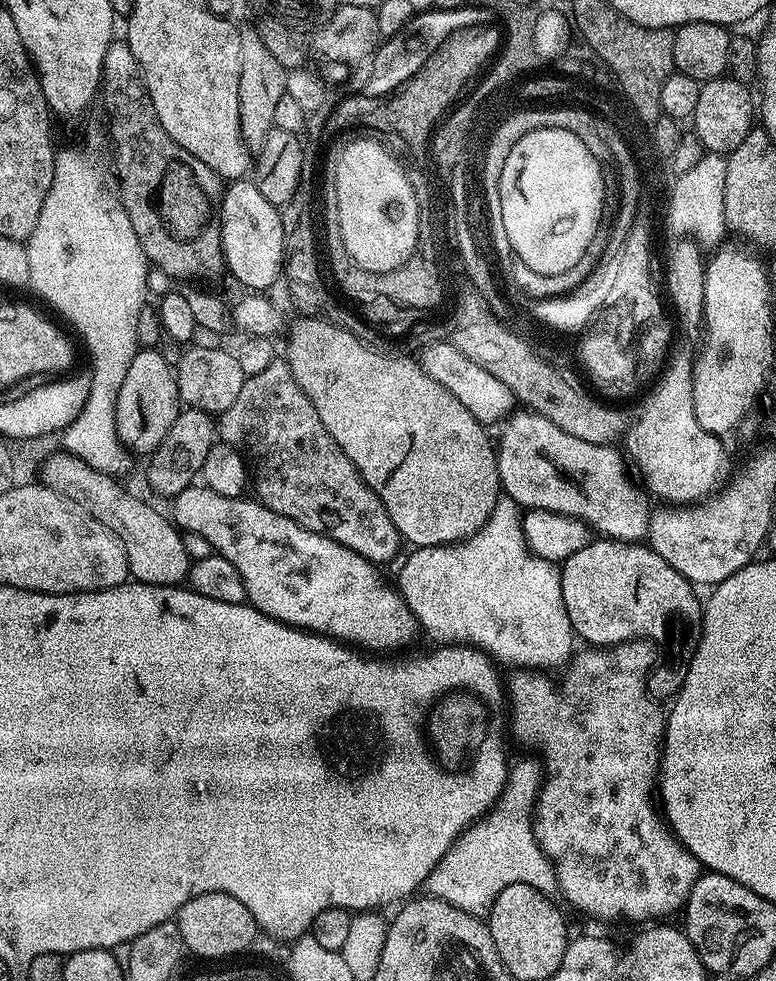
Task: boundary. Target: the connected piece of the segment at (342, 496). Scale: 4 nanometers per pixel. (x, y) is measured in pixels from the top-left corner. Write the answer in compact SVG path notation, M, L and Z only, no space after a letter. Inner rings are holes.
M273 358L266 370L245 379L242 392L234 404L219 413L218 436L223 443L239 446L246 453L254 473L255 495L270 510L298 522L298 526L306 530L329 536L334 542L354 550L354 554L362 554L362 558L377 566L387 565L401 551L402 537L394 522L390 522L386 506L382 506L378 494L374 494L374 490L370 490L368 483L360 477L350 458L342 454L338 442L330 438L322 418L318 418L318 410L314 410L314 402L310 402L310 398L300 389L287 359Z

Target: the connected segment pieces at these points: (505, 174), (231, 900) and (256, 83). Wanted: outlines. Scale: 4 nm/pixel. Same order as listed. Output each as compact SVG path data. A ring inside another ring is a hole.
M538 129L510 150L501 174L502 221L515 259L539 274L570 270L602 227L604 186L600 163L568 129Z
M217 892L198 894L198 898L190 898L190 902L186 902L186 906L180 908L174 919L179 943L189 953L206 954L209 962L220 962L225 952L237 952L240 948L244 948L244 944L248 944L248 940L252 940L254 934L254 917L250 914L250 910L246 910L246 906L242 906L242 902L238 902L238 898L230 894L218 894Z
M240 32L240 53L238 54L240 77L238 78L238 126L242 134L242 142L249 152L259 154L266 143L266 134L276 127L274 110L278 106L278 98L286 94L286 78L288 69L266 50L260 36L255 32Z

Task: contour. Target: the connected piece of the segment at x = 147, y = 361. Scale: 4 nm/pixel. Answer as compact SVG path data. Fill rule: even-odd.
M156 348L137 351L136 357L130 362L130 370L126 370L126 382L122 382L122 390L118 390L116 425L122 443L136 454L155 452L181 411L182 403L173 365L168 365L167 358Z

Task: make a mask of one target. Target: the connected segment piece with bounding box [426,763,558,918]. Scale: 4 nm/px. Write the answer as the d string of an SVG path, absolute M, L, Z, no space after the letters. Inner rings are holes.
M520 764L510 772L491 812L469 828L428 875L427 895L450 902L450 906L458 906L458 910L466 910L466 914L484 918L494 906L494 898L498 898L506 886L525 884L539 892L557 891L556 865L536 840L534 813L546 780L541 765L537 764L529 768Z

